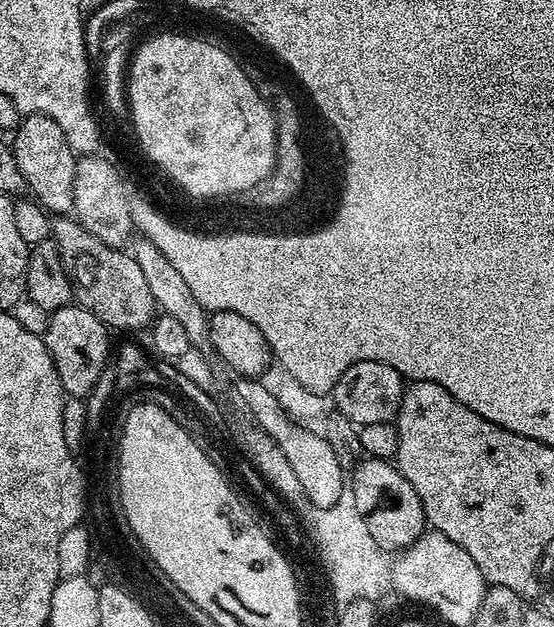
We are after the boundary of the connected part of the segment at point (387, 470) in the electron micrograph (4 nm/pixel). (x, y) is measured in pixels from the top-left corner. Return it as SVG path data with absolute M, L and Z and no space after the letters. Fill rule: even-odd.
M366 457L359 461L349 474L348 493L349 496L350 493L354 496L354 505L358 508L354 508L357 516L379 550L405 551L427 528L420 495L416 495L412 483L404 479L397 464L381 461L375 457Z

